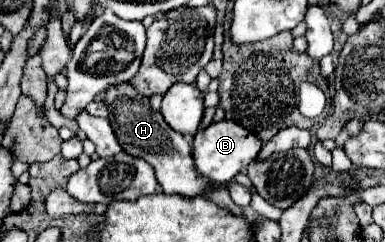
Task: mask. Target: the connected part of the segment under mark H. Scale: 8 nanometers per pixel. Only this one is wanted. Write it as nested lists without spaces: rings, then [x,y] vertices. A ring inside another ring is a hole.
[[[116,84],[104,92],[104,102],[110,106],[110,126],[124,152],[146,160],[154,170],[164,194],[178,194],[184,198],[206,196],[212,190],[212,184],[206,178],[198,178],[192,162],[192,150],[188,140],[172,130],[160,112],[152,110],[150,100],[140,96],[130,84]]]

